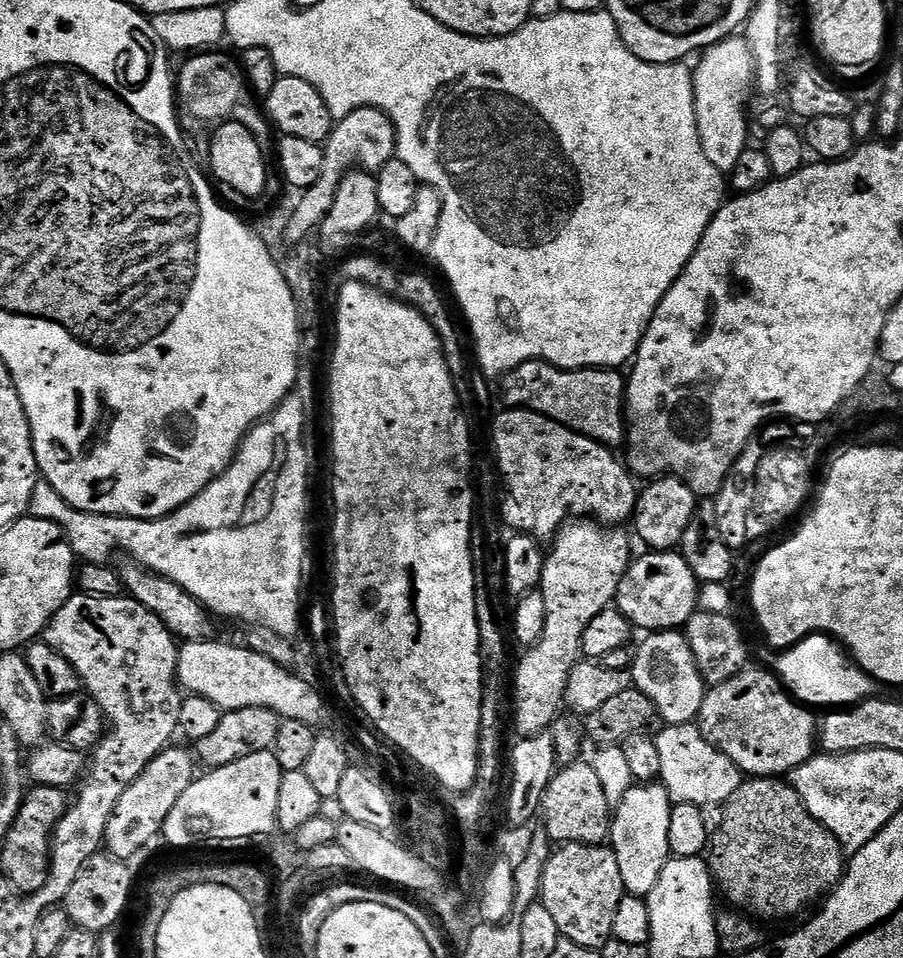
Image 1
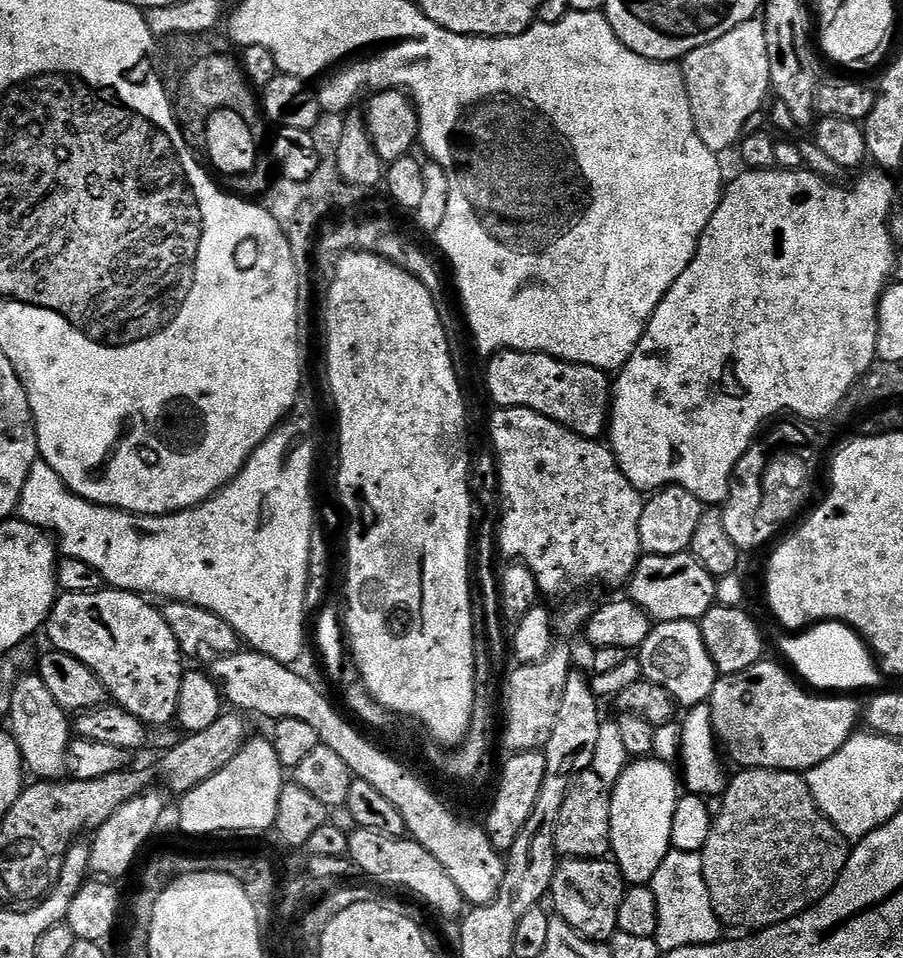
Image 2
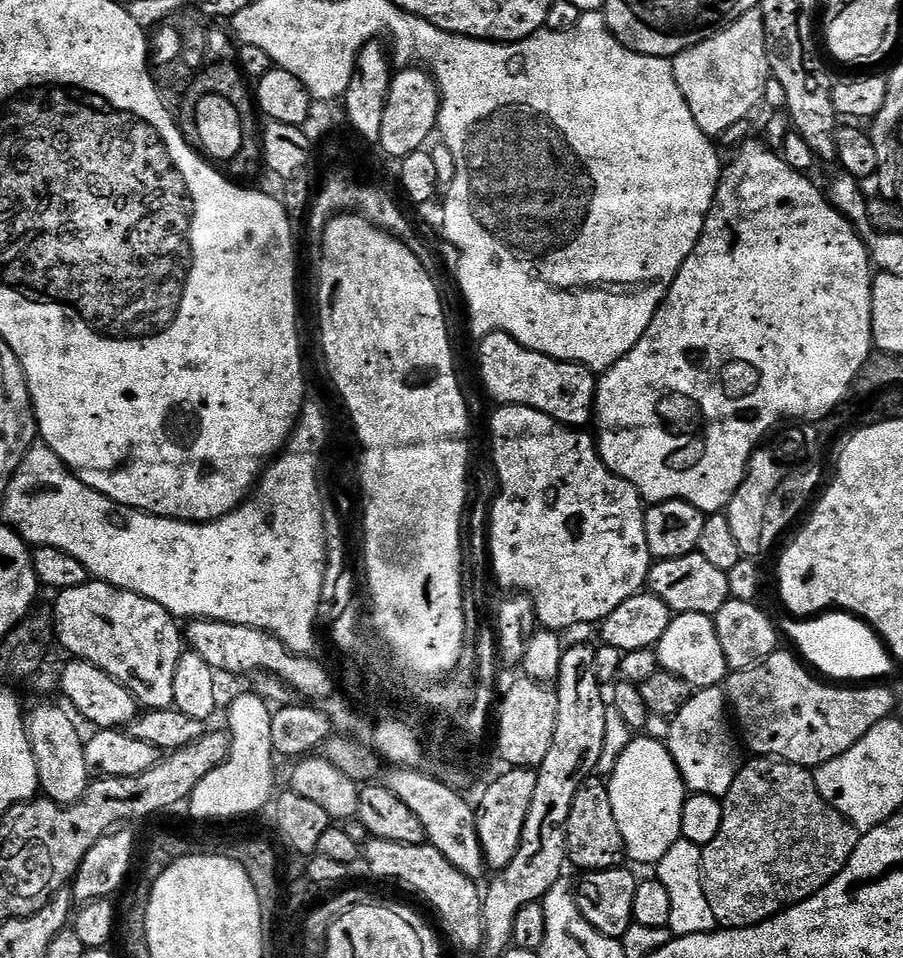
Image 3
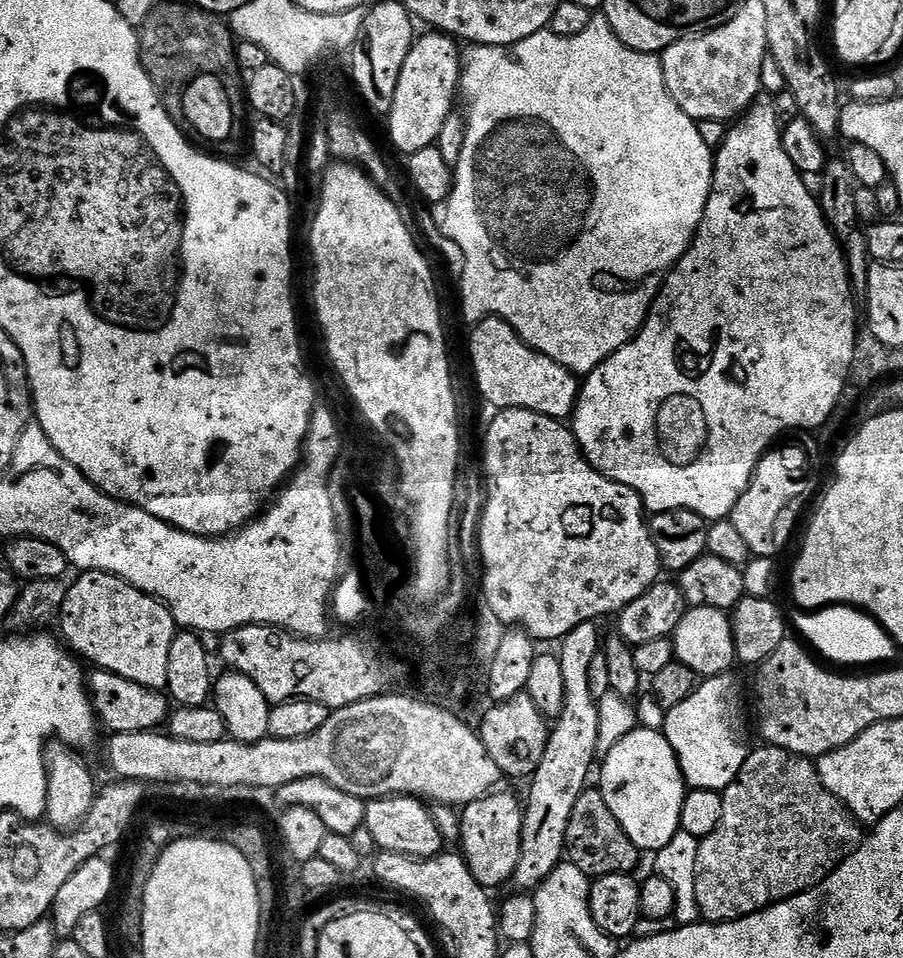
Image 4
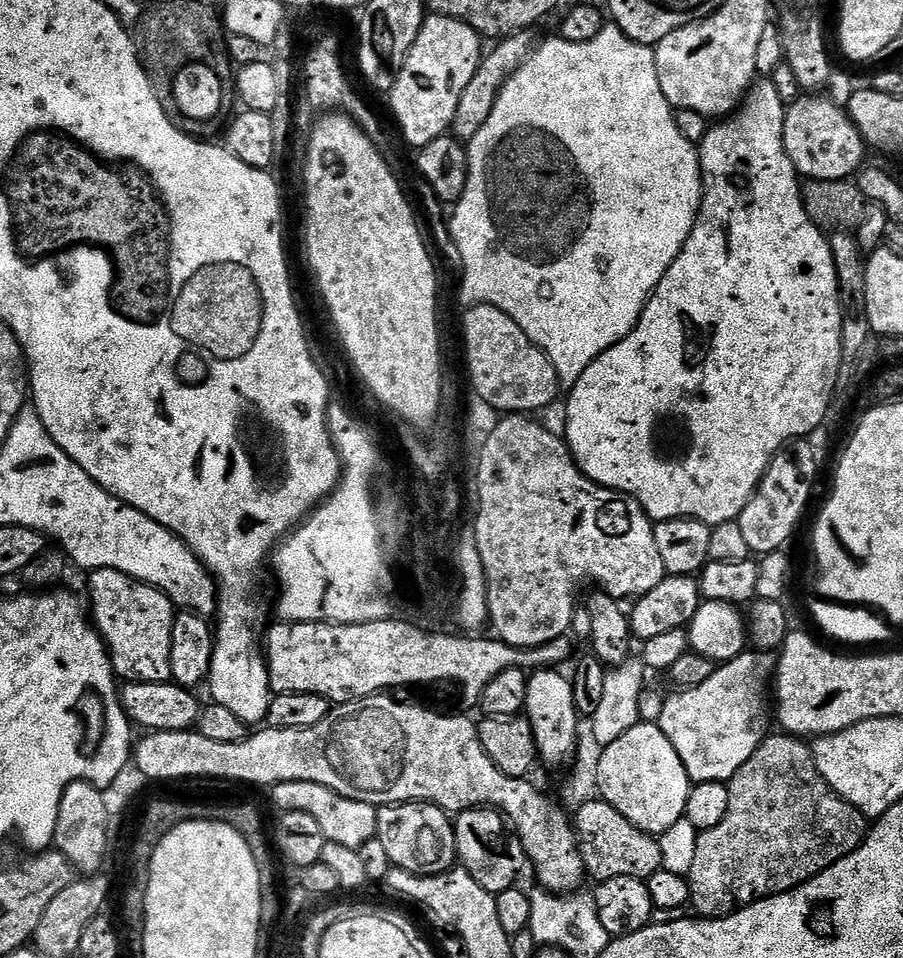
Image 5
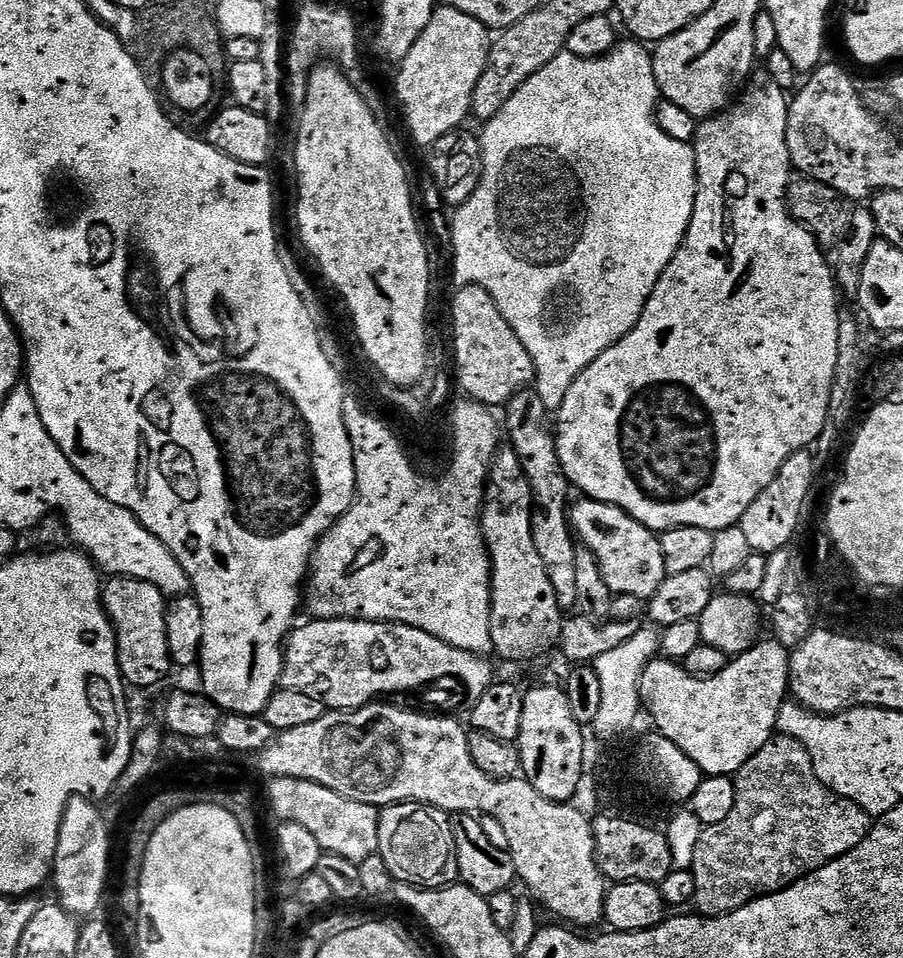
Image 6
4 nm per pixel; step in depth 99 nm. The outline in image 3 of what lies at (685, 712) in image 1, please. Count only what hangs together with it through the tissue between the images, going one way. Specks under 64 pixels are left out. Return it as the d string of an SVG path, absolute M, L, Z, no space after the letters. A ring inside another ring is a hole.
M706 614L673 615L654 651L657 665L663 671L682 678L696 690L723 685L730 672L726 654L722 654L722 645L718 643L715 619Z

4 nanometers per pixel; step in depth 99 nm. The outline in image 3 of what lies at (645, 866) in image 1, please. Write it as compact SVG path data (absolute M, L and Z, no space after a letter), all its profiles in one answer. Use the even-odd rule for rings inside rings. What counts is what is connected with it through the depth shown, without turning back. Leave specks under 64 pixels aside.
M647 734L629 739L606 783L610 806L614 806L614 822L618 822L627 859L633 860L633 865L659 864L666 850L681 839L682 806L686 799L684 780L668 753L667 743L652 740Z

